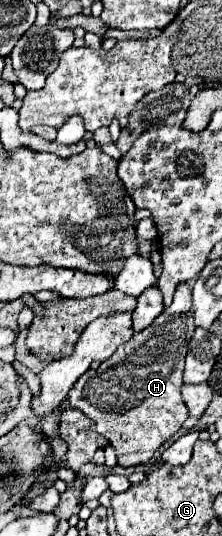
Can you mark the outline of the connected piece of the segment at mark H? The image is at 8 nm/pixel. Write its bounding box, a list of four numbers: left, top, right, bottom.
[64,284,192,466]

